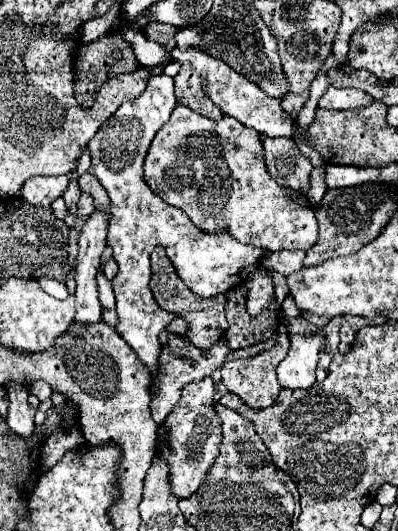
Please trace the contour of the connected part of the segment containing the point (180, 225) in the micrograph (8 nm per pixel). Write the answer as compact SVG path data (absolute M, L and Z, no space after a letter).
M166 74L152 76L140 98L124 102L112 118L108 118L96 136L90 140L88 150L92 164L88 172L98 178L110 196L110 228L106 244L112 248L112 258L118 262L118 274L112 280L116 292L116 312L118 324L116 332L132 346L132 350L142 356L158 356L160 342L158 332L162 332L170 320L176 316L166 314L154 302L150 292L150 254L156 246L162 246L184 284L198 296L218 296L228 292L229 287L241 285L260 266L264 249L240 244L228 232L204 232L192 224L186 212L174 206L160 206L160 196L150 190L144 182L142 164L148 152L152 136L158 128L168 122L176 106L174 80Z

